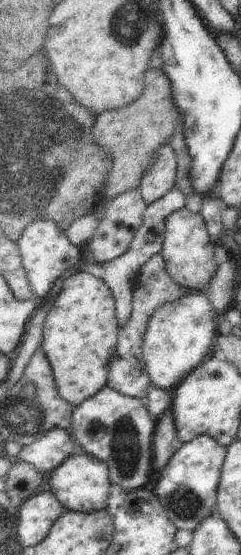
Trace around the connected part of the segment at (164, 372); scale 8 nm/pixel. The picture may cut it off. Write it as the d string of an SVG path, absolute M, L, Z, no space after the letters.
M188 292L185 296L157 308L149 318L142 344L142 360L151 384L172 392L198 364L212 354L217 335L217 314L206 292Z

